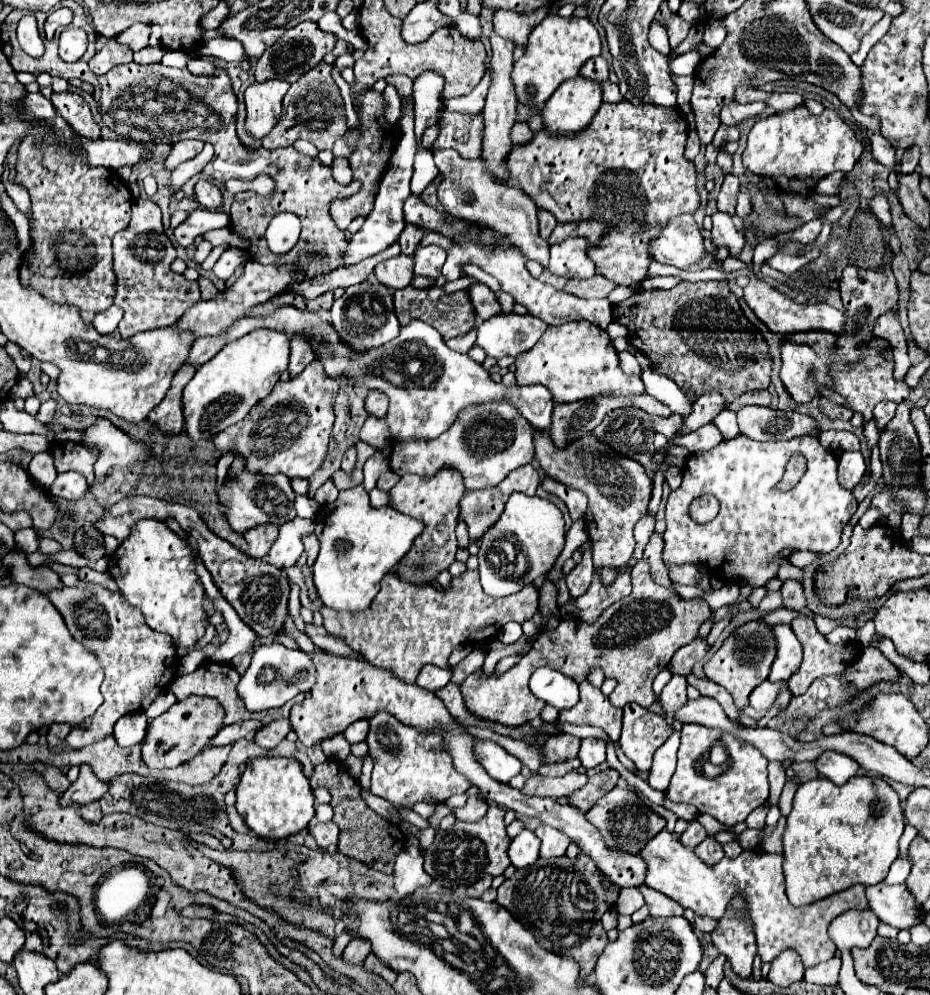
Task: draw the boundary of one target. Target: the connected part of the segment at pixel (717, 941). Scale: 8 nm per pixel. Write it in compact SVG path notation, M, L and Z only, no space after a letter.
M733 899L733 909L717 923L717 927L711 931L711 941L717 947L721 955L727 957L733 971L749 979L753 969L753 959L757 955L755 935L751 927L743 921L745 915L745 903L743 899Z

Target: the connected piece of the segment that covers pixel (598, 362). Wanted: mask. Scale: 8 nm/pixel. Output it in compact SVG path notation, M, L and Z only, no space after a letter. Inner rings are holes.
M573 321L559 327L549 327L533 349L517 357L515 365L517 385L545 385L551 391L555 403L575 403L595 399L599 395L631 397L645 393L641 377L625 375L619 367L617 351L609 335L587 321Z

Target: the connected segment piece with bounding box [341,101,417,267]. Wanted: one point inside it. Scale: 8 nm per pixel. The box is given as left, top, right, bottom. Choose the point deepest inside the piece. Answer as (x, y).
(381, 229)

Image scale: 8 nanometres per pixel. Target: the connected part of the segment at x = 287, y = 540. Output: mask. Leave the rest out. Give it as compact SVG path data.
M293 519L289 523L285 523L281 529L279 529L279 537L277 541L273 543L269 555L267 555L267 561L277 567L277 569L289 569L297 563L299 555L303 553L303 543L301 543L301 537L309 531L313 531L315 523L311 519Z

